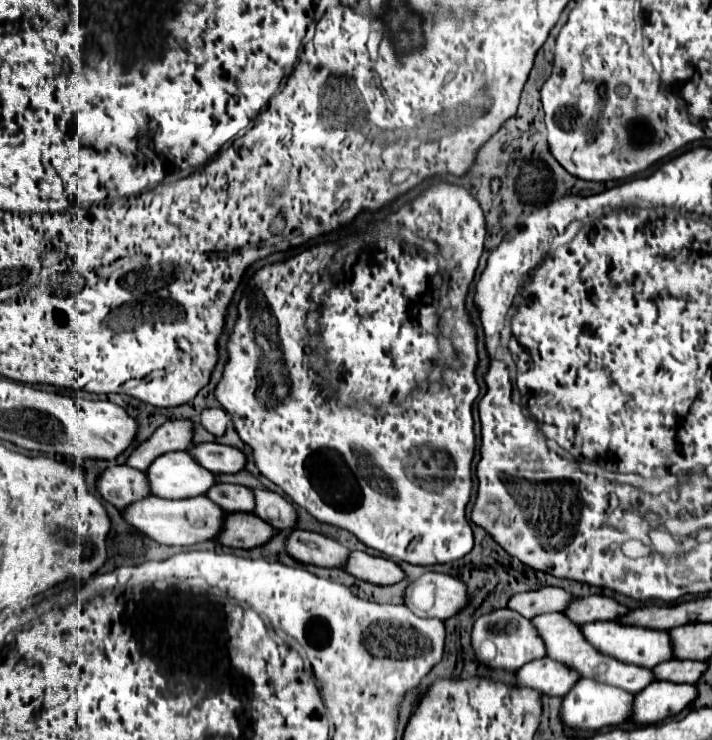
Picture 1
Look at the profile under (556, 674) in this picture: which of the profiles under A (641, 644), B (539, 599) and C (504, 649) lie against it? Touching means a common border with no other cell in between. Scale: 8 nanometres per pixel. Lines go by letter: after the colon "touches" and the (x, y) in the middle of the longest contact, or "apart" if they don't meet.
A: apart
B: apart
C: touches (531, 661)

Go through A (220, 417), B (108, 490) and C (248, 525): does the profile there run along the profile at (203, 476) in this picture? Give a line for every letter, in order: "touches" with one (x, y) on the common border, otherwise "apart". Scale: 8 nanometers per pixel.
A: apart
B: touches (148, 483)
C: apart

